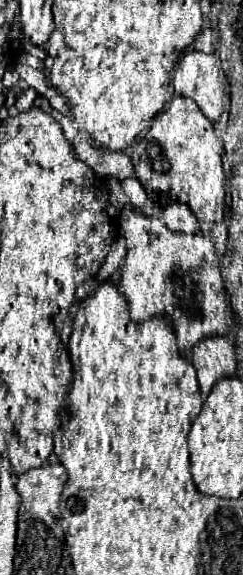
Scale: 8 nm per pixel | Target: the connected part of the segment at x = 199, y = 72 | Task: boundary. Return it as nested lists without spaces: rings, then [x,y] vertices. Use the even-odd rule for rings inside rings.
[[[212,30],[211,34],[213,34],[213,44],[215,44],[215,52],[213,54],[203,54],[203,52],[197,52],[197,50],[187,50],[187,52],[181,54],[181,60],[179,58],[175,60],[175,64],[173,64],[173,88],[175,88],[177,94],[195,100],[199,104],[201,112],[207,116],[207,120],[215,122],[223,112],[225,89],[221,77],[224,75],[220,67],[221,59],[217,55],[219,42]]]

